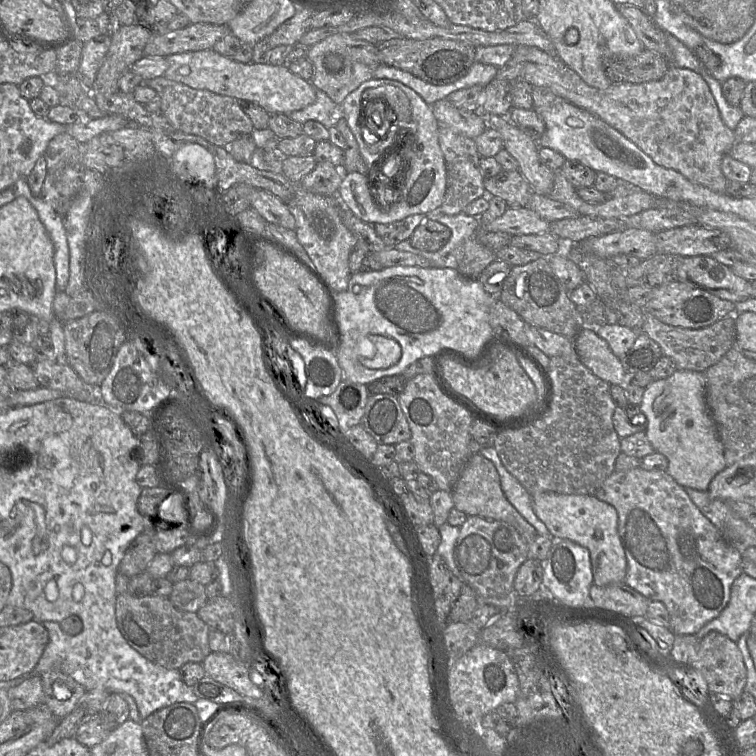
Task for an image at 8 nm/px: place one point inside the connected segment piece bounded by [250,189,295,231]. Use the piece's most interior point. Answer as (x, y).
(272, 209)

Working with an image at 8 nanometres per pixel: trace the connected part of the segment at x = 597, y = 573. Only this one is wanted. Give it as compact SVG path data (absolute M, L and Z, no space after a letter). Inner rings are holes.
M554 492L533 495L532 502L535 514L554 537L571 540L589 550L595 585L603 587L624 582L627 559L618 534L618 513L612 505L595 495Z

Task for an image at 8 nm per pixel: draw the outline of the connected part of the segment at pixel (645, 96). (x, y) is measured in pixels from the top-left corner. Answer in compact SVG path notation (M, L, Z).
M521 46L525 49L523 79L534 87L550 88L558 99L566 100L603 120L626 138L635 143L658 165L672 169L693 183L714 192L726 194L727 179L721 171L725 154L736 143L734 131L723 122L709 86L700 73L686 68L670 66L659 79L644 83L616 83L606 89L587 85L580 76L567 67L554 53L546 53L537 47Z

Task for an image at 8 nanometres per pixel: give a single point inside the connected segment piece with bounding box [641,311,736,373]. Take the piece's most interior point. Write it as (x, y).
(691, 349)

